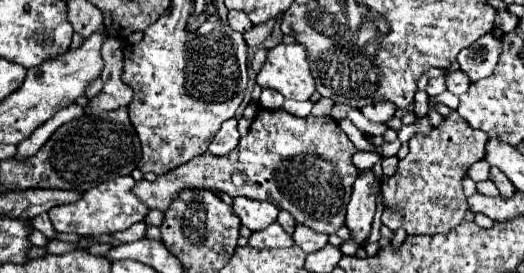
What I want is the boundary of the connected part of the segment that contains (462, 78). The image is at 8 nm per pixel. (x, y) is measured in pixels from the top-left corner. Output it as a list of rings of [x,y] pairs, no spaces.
[[[461,69],[447,75],[447,87],[455,95],[463,95],[469,89],[469,85],[471,85],[469,75],[465,75],[465,71],[461,71]]]

